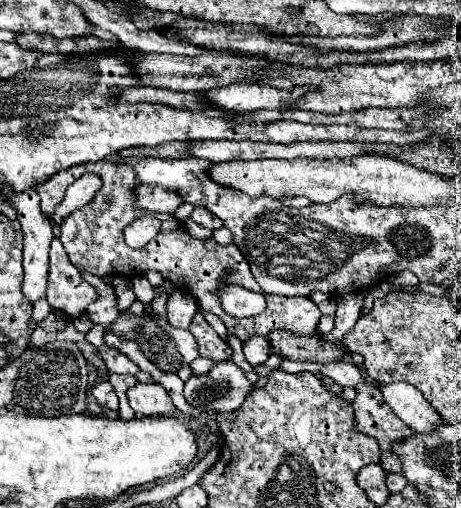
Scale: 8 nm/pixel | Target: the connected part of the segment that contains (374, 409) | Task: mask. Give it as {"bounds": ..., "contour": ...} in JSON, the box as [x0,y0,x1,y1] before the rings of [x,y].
{"bounds":[353,385,409,473],"contour":[[[359,385],[357,393],[359,395],[353,401],[357,427],[379,441],[379,447],[383,451],[381,467],[385,467],[385,471],[389,473],[399,473],[401,463],[397,463],[393,455],[389,455],[389,443],[409,437],[409,427],[405,427],[405,423],[401,423],[401,419],[397,419],[397,415],[393,415],[389,407],[385,407],[385,401],[381,399],[381,393],[375,385]]]}

